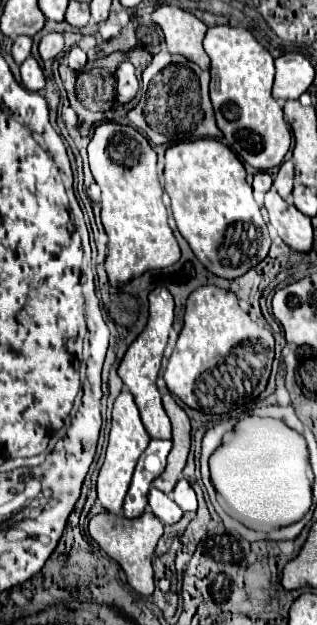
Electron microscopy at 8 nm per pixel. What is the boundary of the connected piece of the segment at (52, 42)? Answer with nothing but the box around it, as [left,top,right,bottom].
[39,32,63,60]

